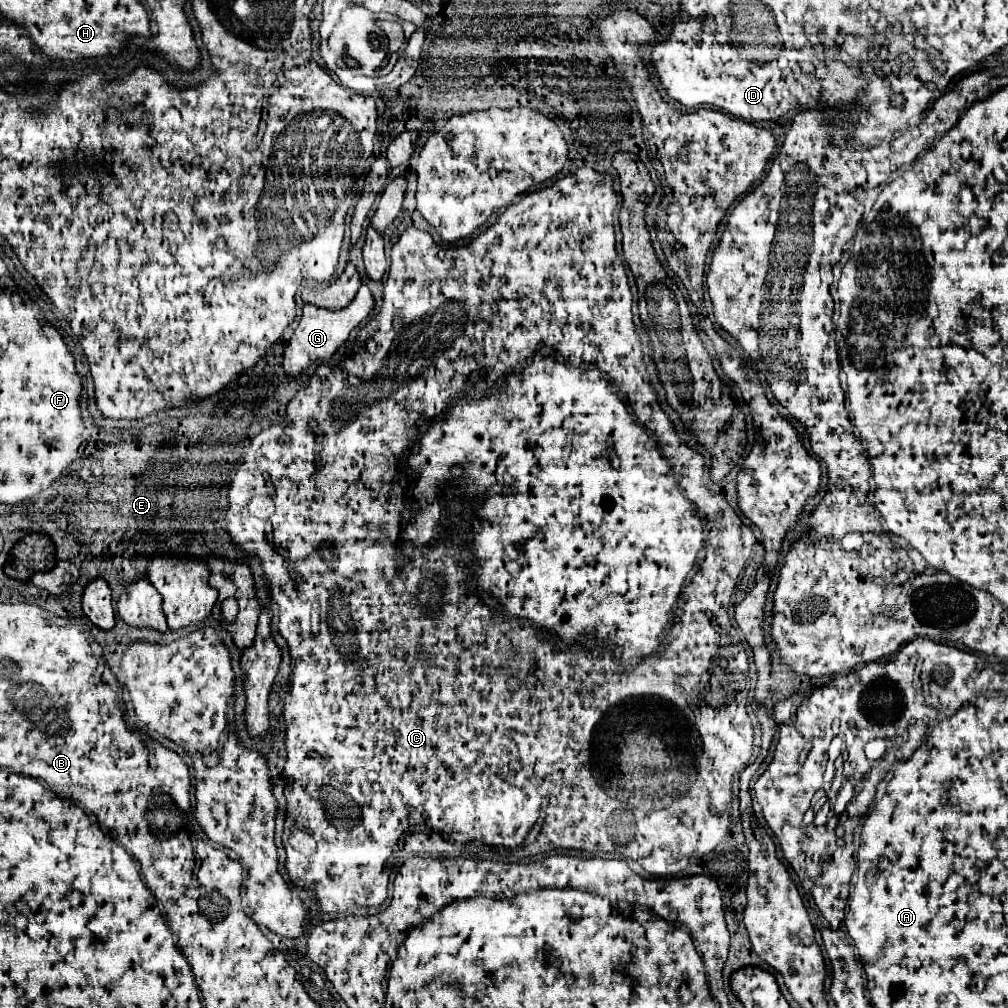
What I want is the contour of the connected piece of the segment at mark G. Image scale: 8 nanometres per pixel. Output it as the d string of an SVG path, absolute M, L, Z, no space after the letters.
M360 286L354 302L350 302L346 310L322 310L318 306L304 304L302 320L284 350L284 368L290 374L290 378L298 378L300 372L308 368L310 362L314 360L328 360L338 350L338 346L342 346L342 342L348 340L352 328L356 328L372 312L372 308L374 308L374 298L368 286Z

